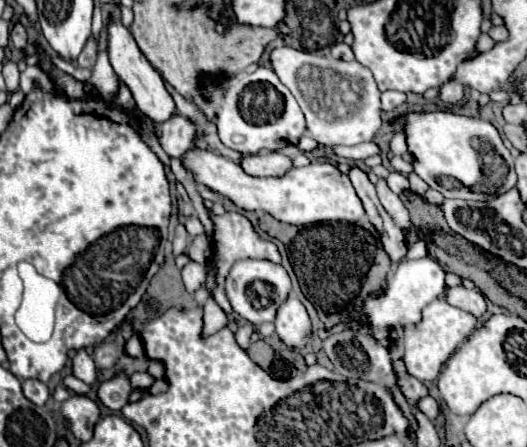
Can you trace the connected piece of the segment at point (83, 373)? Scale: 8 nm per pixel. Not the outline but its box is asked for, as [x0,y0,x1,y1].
[73,349,97,385]

